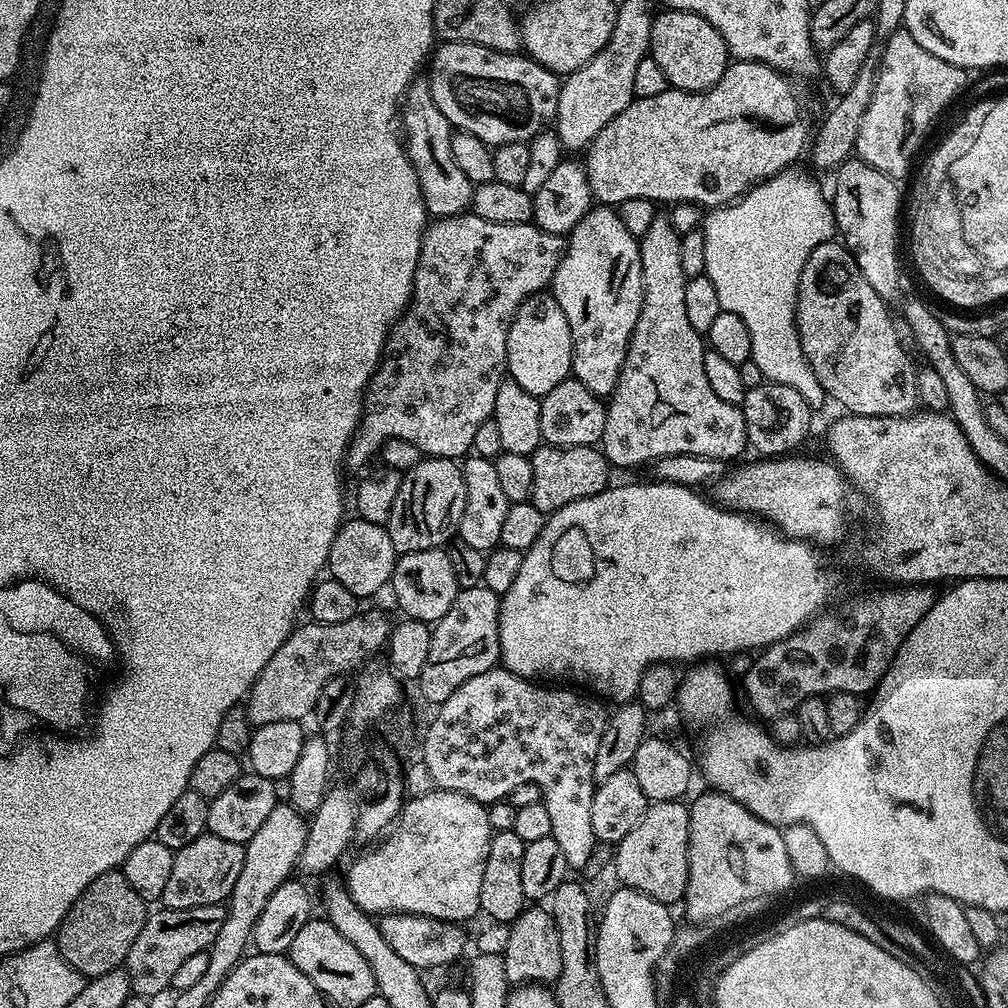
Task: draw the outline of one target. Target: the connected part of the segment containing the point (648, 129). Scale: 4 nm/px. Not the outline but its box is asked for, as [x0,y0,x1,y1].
[582,59,810,210]

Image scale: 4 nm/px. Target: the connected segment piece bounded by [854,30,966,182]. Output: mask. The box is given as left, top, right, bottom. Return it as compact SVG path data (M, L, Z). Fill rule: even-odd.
M906 30L890 34L883 41L884 49L880 52L874 90L870 94L870 104L866 114L862 114L862 122L858 126L858 138L854 149L855 155L865 160L874 170L882 170L891 180L903 181L908 167L912 164L912 155L924 136L924 131L932 124L932 119L955 98L959 92L964 92L966 85L960 81L960 75L965 69L954 66L918 46L918 42Z

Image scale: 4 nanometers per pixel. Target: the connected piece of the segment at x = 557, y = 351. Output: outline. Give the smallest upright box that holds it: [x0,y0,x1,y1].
[506,291,573,396]

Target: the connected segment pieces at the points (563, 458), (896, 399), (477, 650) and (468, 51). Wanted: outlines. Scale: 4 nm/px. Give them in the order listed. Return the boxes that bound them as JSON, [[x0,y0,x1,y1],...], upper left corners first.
[[530,446,610,514],[796,239,917,416],[418,586,501,706],[430,40,561,149]]

